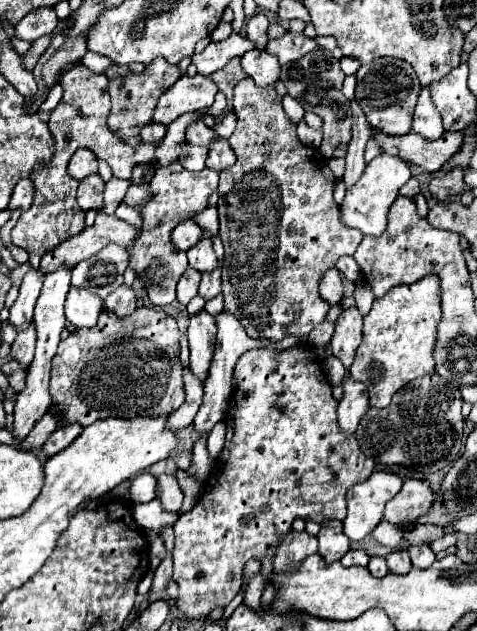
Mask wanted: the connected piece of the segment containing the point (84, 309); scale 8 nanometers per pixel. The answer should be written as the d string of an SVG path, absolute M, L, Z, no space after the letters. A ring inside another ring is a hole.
M71 286L65 300L65 316L75 328L91 328L103 310L103 300L85 288Z

